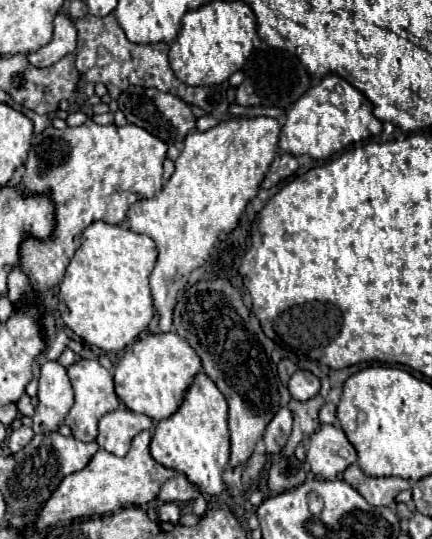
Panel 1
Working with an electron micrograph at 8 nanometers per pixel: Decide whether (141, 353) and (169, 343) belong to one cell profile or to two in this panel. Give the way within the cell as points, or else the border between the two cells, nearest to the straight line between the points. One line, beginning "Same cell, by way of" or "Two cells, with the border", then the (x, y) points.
Same cell, by way of (155, 350)

